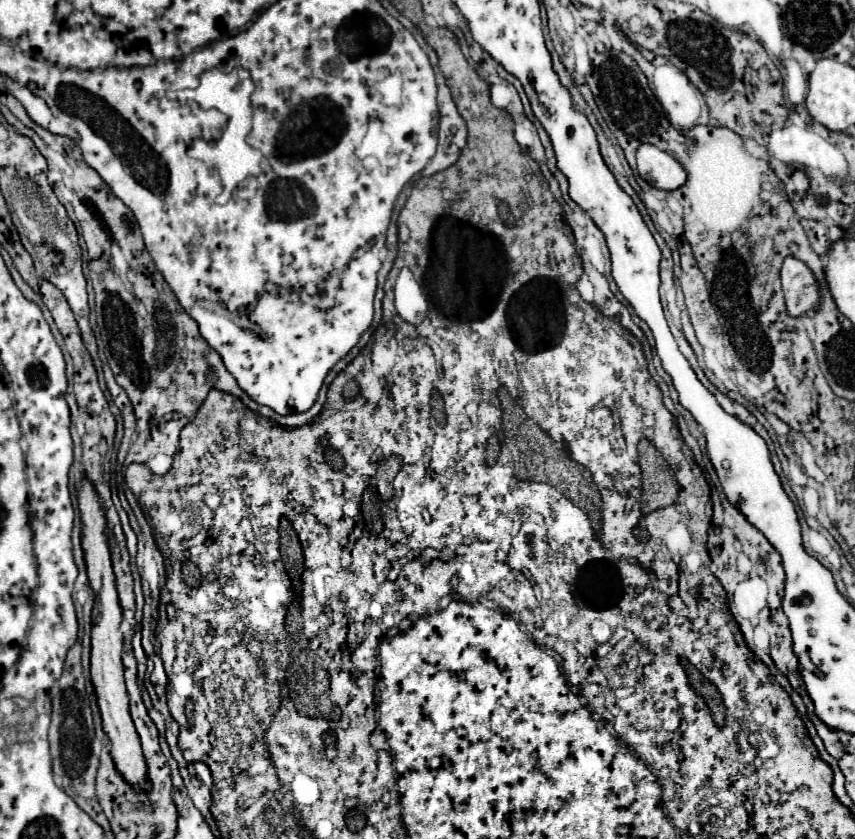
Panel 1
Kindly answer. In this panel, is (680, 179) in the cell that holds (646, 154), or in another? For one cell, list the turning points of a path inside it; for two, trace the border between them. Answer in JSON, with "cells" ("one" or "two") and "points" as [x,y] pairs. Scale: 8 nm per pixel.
{"cells":"one","points":[[662,171]]}

